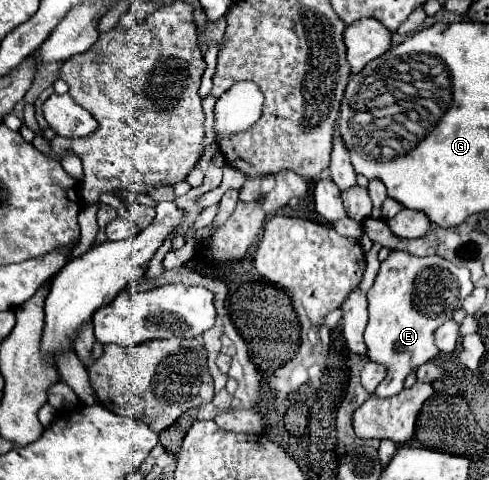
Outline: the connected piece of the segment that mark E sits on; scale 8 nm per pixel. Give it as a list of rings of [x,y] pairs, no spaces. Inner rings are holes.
[[[393,250],[389,254],[389,258],[385,262],[381,262],[381,268],[375,276],[375,282],[373,282],[371,290],[367,292],[369,322],[367,322],[367,328],[365,328],[365,334],[363,334],[365,336],[365,346],[367,346],[367,358],[371,362],[377,362],[377,364],[385,366],[385,370],[387,370],[387,376],[377,386],[375,396],[387,398],[387,396],[399,394],[403,390],[405,378],[411,372],[415,372],[421,364],[431,362],[441,354],[441,350],[435,346],[435,330],[445,320],[453,318],[453,312],[457,308],[461,308],[463,300],[471,294],[471,290],[473,290],[473,282],[469,278],[469,270],[451,264],[441,256],[417,258],[417,256],[411,256],[407,252]]]

